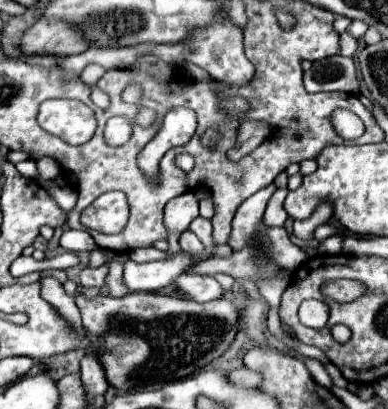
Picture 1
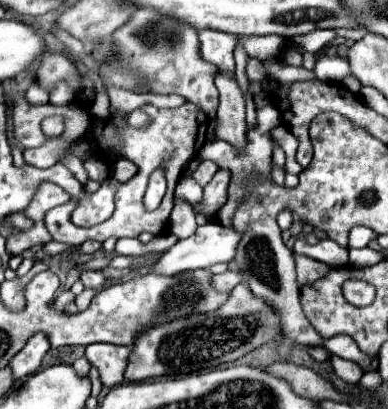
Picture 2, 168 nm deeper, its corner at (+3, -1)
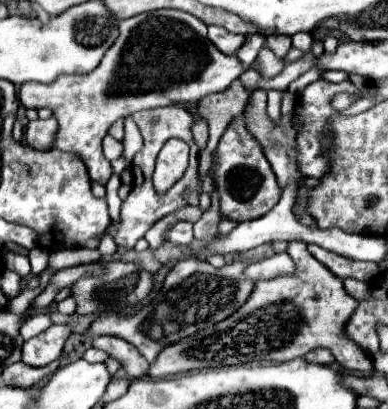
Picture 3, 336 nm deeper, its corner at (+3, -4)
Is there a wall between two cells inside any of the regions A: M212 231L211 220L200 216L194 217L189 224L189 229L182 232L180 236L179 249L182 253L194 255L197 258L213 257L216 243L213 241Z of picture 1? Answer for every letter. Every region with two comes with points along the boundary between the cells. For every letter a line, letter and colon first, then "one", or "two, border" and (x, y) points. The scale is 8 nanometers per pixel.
A: two, border (189, 229), (203, 245), (206, 255)

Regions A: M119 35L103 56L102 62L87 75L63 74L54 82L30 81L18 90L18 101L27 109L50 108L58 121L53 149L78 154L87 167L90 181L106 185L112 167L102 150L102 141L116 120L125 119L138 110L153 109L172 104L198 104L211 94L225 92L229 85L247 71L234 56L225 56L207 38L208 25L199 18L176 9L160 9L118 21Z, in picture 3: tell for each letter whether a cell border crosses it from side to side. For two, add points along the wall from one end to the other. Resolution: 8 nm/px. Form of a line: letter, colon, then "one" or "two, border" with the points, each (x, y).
A: one

